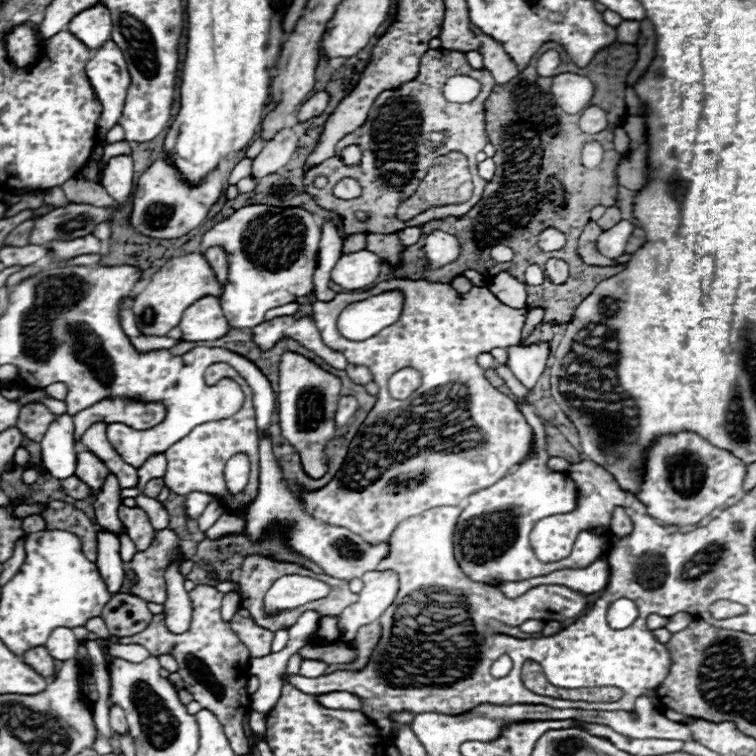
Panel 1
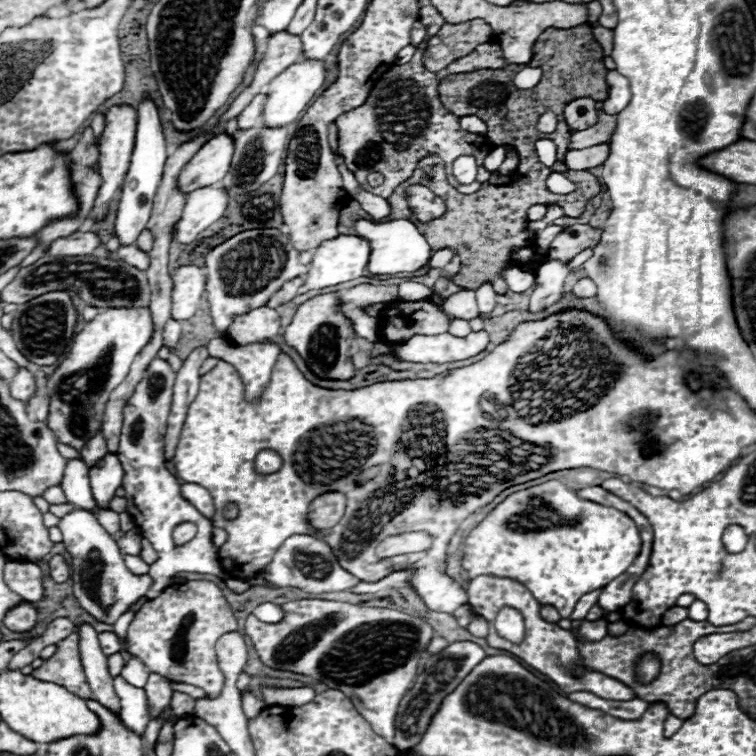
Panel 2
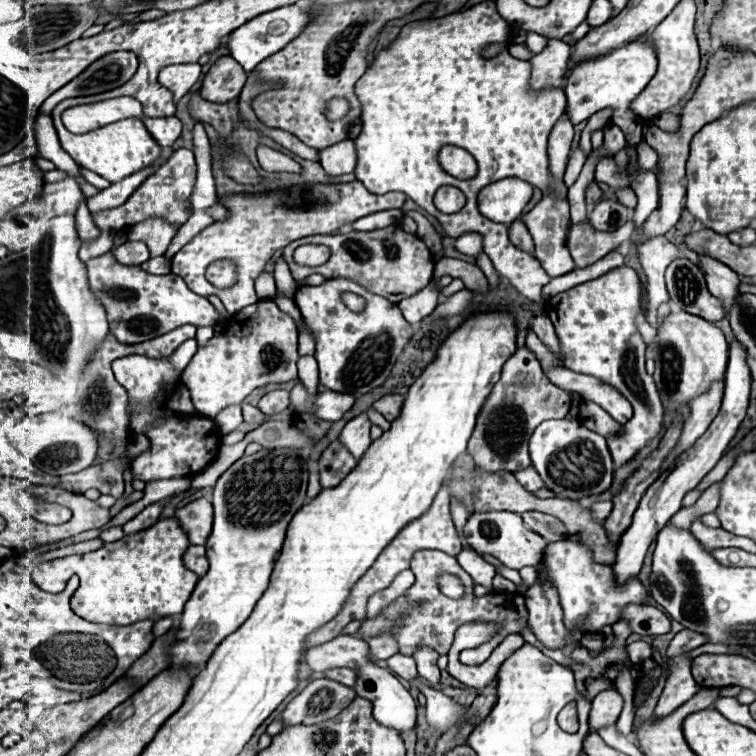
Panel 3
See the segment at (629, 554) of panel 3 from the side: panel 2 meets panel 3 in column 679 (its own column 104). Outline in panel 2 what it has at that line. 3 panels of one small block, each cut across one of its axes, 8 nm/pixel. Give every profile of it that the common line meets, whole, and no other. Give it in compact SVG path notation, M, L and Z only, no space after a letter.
M106 454L104 460L90 470L92 494L100 510L110 510L110 502L114 500L116 490L122 486L122 474L124 470L116 454Z

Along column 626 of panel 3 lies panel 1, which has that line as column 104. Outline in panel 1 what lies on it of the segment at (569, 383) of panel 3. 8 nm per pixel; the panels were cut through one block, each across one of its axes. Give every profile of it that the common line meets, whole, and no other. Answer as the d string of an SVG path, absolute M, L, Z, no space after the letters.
M108 400L98 402L96 406L82 410L74 416L74 438L80 444L82 434L92 426L92 422L122 422L136 430L152 428L164 420L166 408L154 402L124 402L124 400Z

